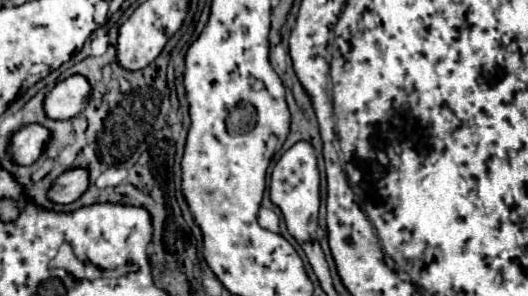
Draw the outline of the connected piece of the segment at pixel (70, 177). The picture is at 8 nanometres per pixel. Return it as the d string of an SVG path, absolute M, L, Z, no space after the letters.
M75 167L61 173L51 185L47 195L51 201L65 205L79 199L87 191L87 187L89 187L89 171L85 167Z

